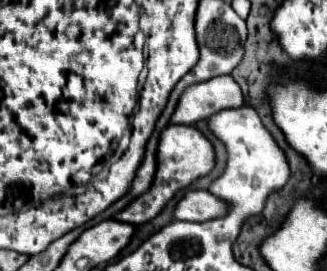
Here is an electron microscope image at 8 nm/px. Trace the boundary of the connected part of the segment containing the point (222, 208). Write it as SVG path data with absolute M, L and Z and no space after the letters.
M193 190L187 192L177 208L175 218L177 220L189 220L189 222L205 222L219 216L225 216L229 212L229 204L225 204L223 198L207 192L207 190Z

